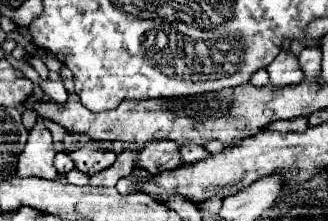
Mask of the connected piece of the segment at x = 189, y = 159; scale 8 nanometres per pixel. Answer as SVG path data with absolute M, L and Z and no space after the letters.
M182 145L180 147L180 159L184 159L184 163L196 163L208 157L208 151L200 145Z

